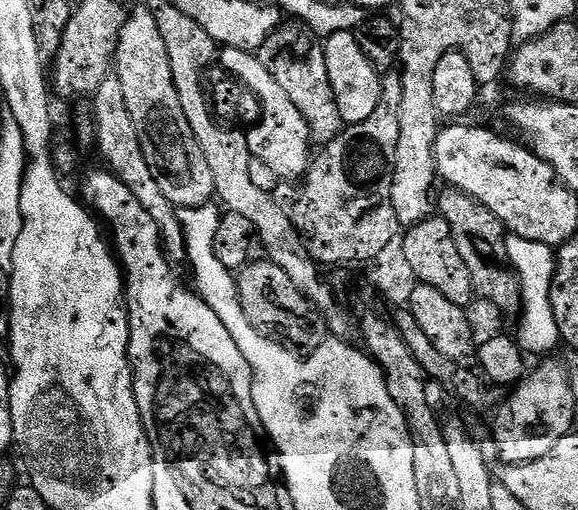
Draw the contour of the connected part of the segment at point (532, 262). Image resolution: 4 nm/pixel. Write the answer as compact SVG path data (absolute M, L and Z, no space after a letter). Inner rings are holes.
M514 235L508 236L507 250L511 266L515 268L515 274L519 276L523 292L523 308L518 318L520 319L519 333L517 332L519 347L527 355L547 353L550 349L561 345L557 319L551 307L551 284L555 274L556 250L545 243L533 243L533 239L521 239Z

